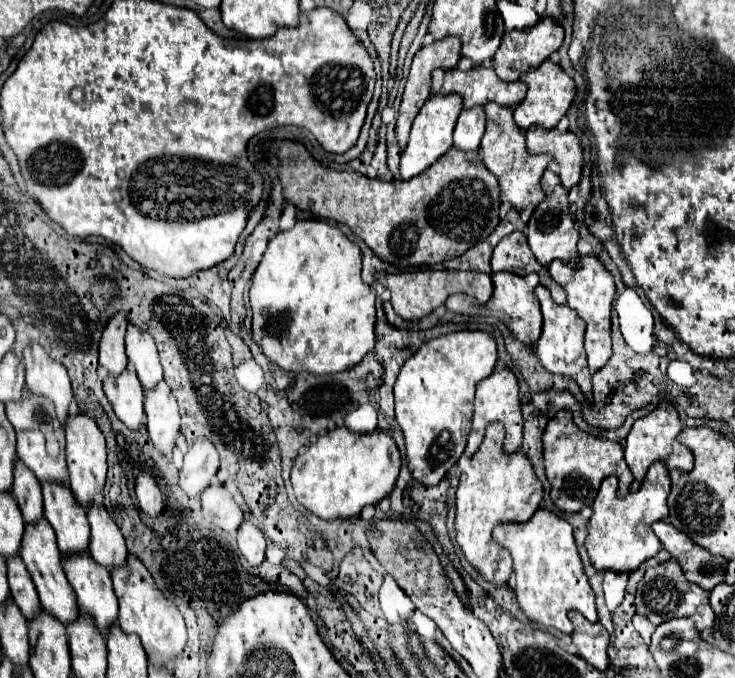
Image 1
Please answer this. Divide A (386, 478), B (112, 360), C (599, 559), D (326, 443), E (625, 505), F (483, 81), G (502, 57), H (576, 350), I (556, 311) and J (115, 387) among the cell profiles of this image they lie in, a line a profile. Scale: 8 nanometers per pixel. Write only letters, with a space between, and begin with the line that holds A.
A D
B
C E
F
G
H I
J

